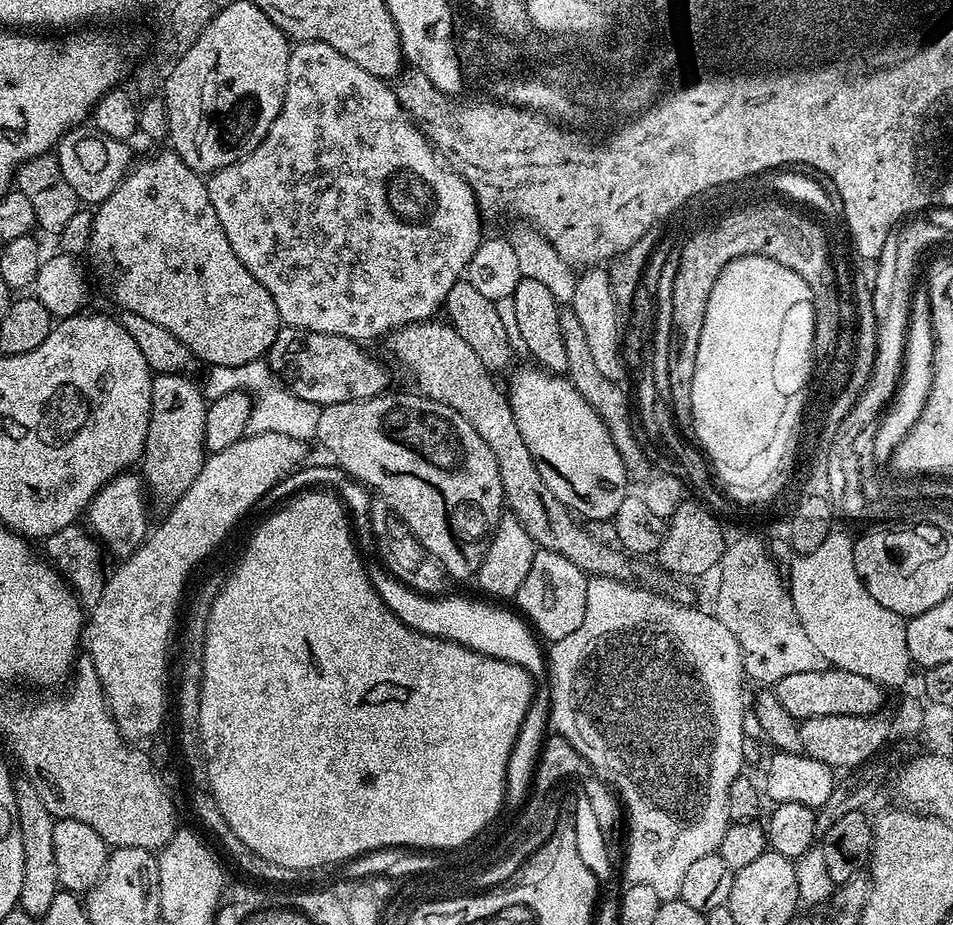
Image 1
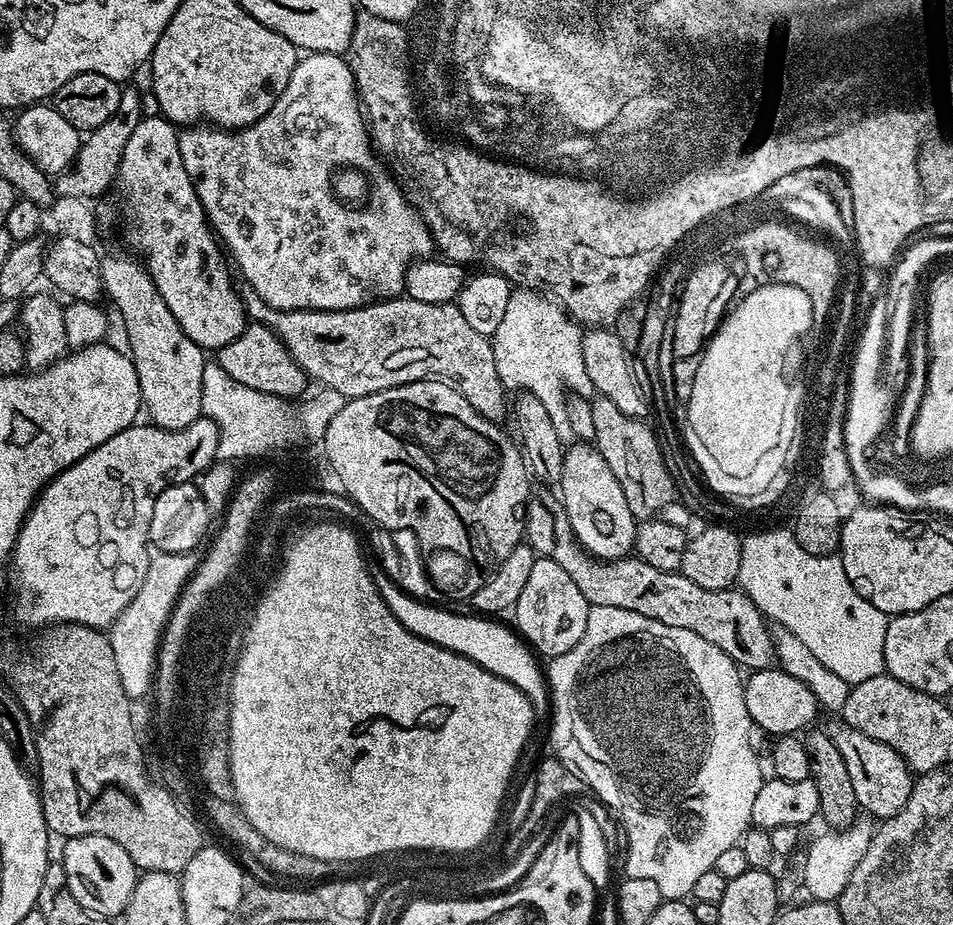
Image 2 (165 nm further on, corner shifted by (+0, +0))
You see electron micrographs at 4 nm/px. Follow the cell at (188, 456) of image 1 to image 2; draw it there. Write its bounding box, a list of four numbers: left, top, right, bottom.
[100,255,206,432]

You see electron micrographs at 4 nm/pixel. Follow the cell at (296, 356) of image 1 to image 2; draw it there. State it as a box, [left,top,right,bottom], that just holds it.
[218,323,310,398]

